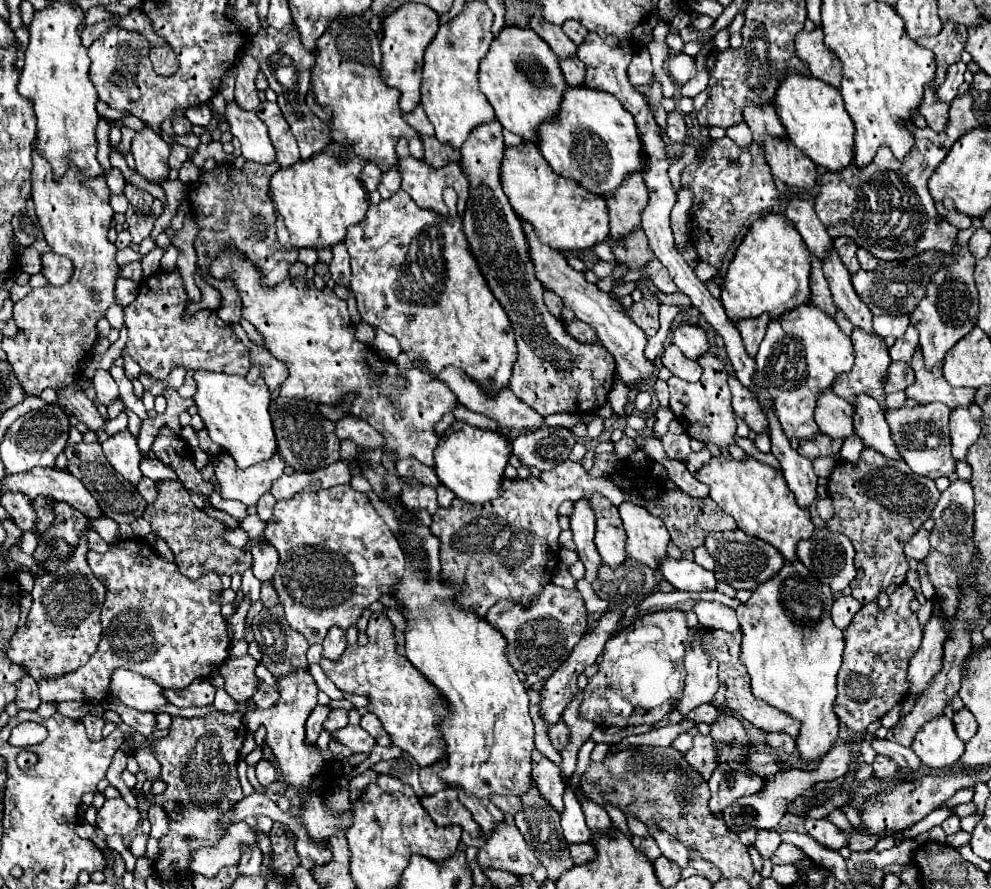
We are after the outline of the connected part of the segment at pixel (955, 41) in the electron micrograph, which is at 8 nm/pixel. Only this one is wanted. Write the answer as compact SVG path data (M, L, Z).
M945 23L941 29L941 35L917 41L921 47L931 49L935 53L935 63L937 63L937 73L933 81L935 89L939 89L941 83L945 81L945 71L949 69L949 65L961 59L965 41L967 41L967 27L957 25L957 23Z

